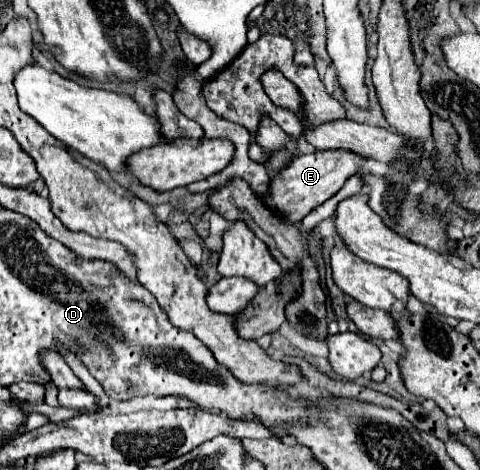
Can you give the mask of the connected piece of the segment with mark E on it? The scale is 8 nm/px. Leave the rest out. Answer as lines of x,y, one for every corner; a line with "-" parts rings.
338,149
300,155
282,173
278,173
272,179
270,197
266,199
266,203
272,211
278,211
288,221
302,221
314,207
322,205
326,199
336,195
348,177
362,171
362,165
366,161
368,159
362,159
362,155
354,155
352,151
338,151

